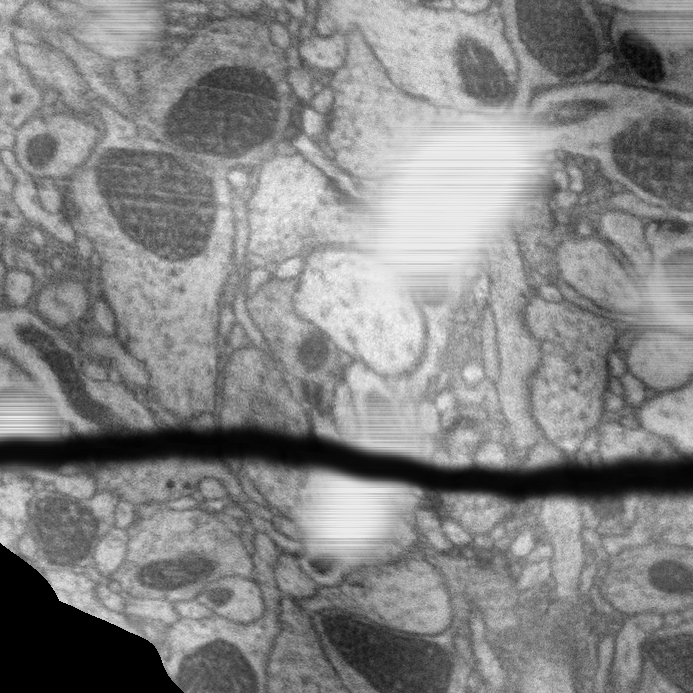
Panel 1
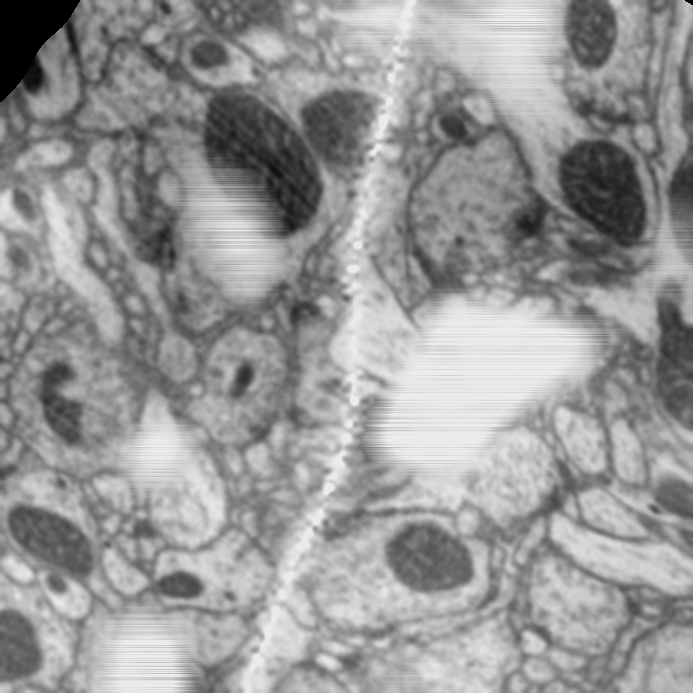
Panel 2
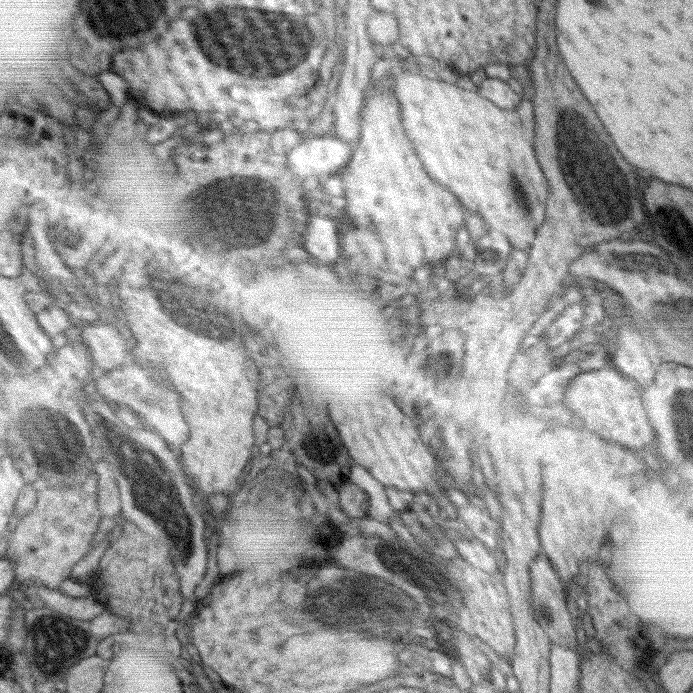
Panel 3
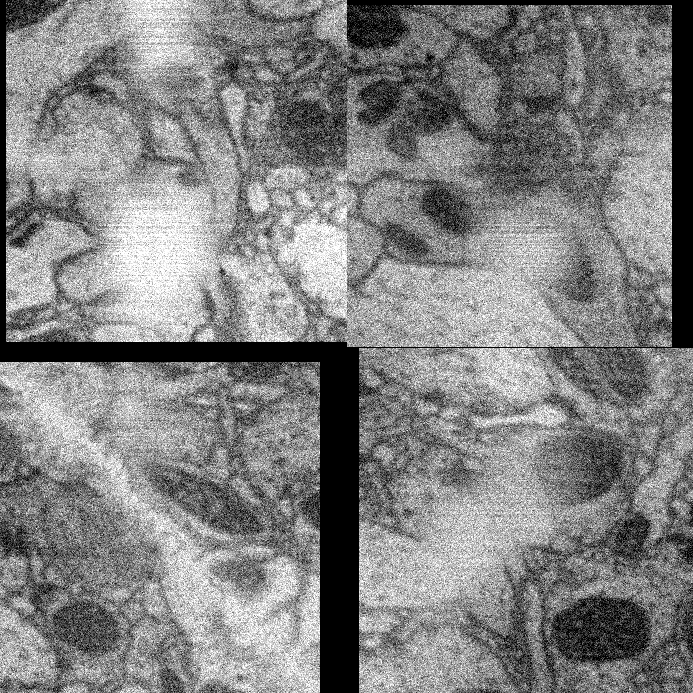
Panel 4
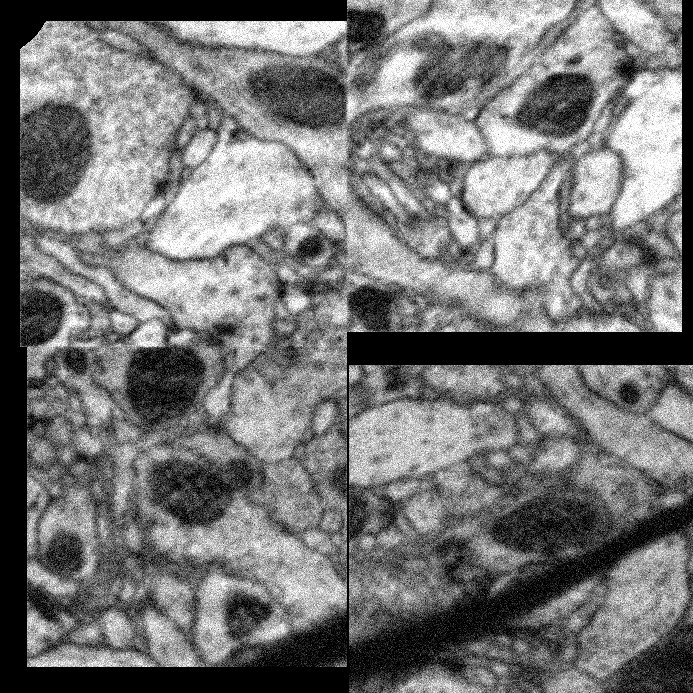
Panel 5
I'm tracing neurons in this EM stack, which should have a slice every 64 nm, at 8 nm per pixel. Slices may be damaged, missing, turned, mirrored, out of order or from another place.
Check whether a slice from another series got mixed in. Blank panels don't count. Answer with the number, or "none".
none

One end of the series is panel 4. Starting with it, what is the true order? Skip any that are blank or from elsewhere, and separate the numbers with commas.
4, 5, 3, 1, 2

